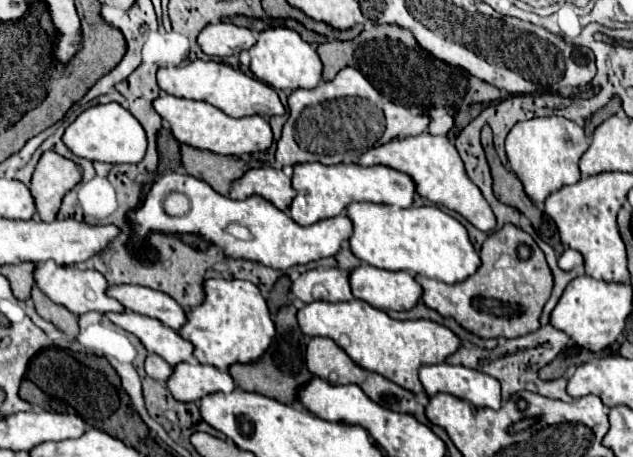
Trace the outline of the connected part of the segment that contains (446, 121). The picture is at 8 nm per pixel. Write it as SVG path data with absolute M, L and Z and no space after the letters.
M447 112L436 113L431 117L431 123L429 123L429 133L431 135L447 135L449 129L453 127L453 117Z

